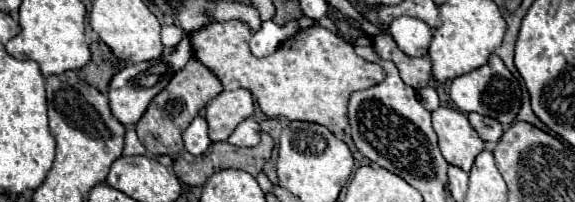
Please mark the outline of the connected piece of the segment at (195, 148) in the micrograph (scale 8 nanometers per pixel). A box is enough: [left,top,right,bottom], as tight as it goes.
[183,115,209,155]

